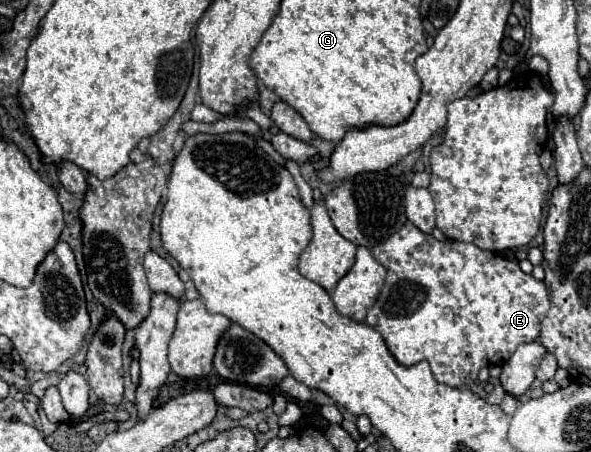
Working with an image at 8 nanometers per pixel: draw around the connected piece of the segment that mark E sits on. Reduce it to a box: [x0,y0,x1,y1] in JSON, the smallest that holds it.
[366,222,550,388]

